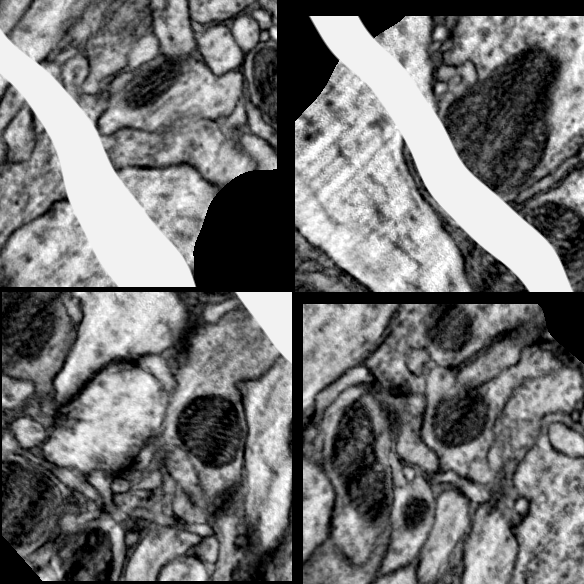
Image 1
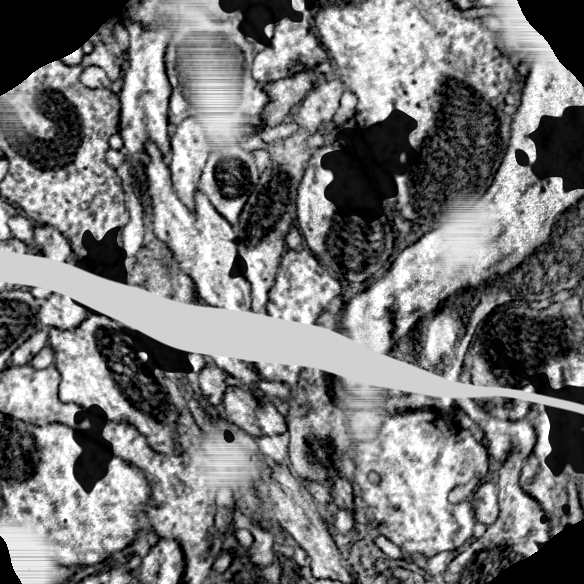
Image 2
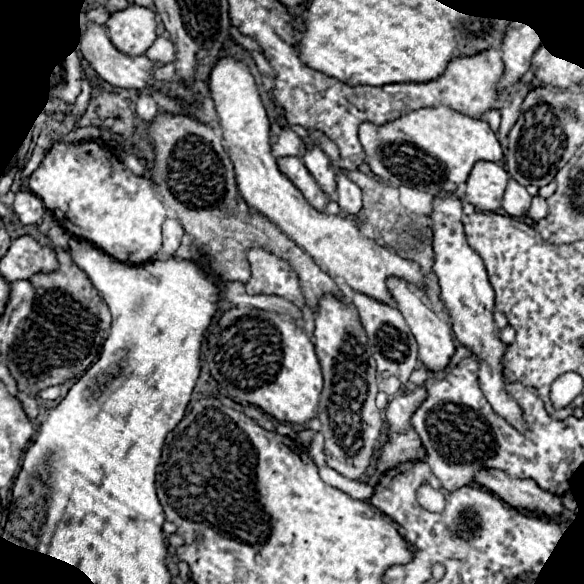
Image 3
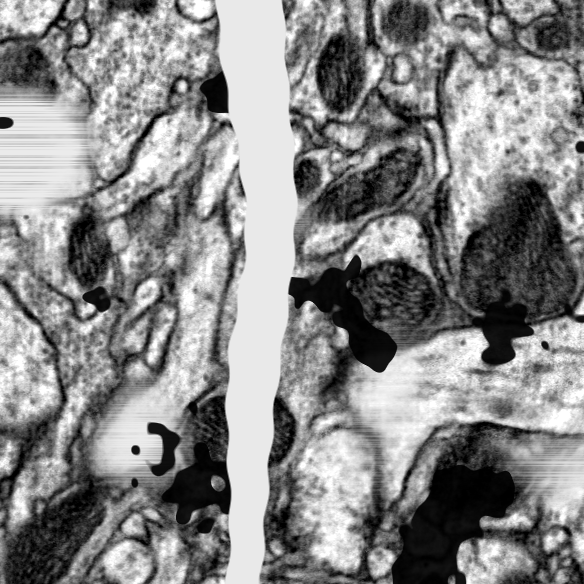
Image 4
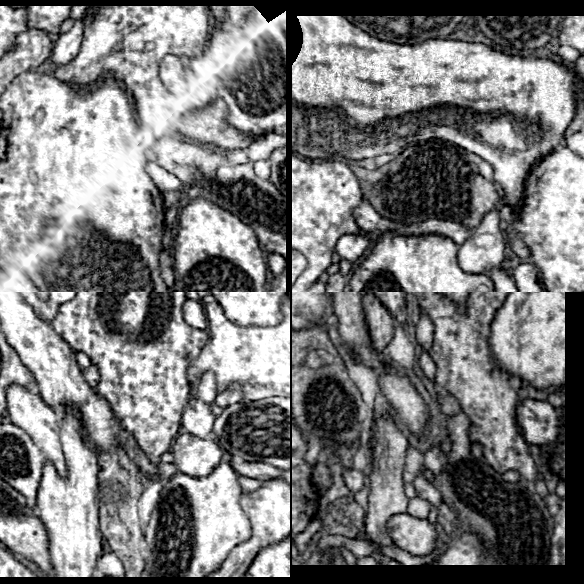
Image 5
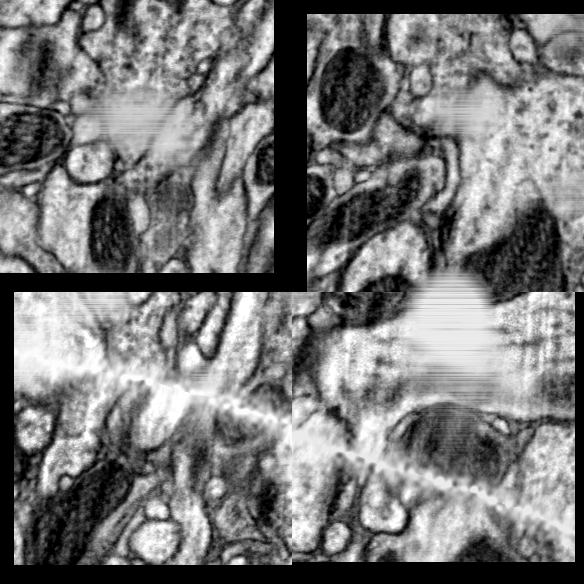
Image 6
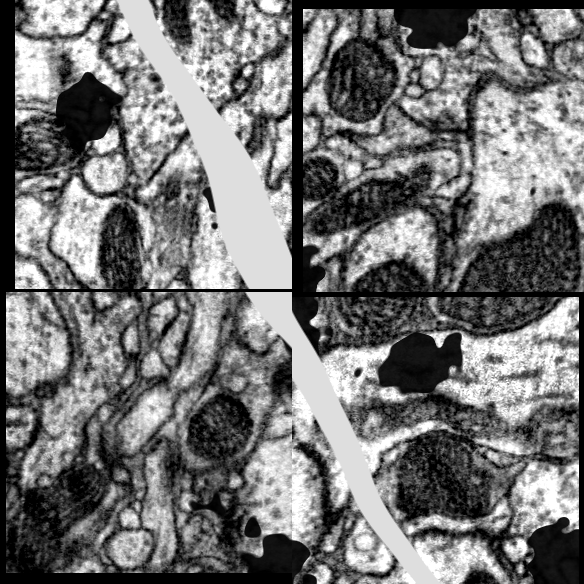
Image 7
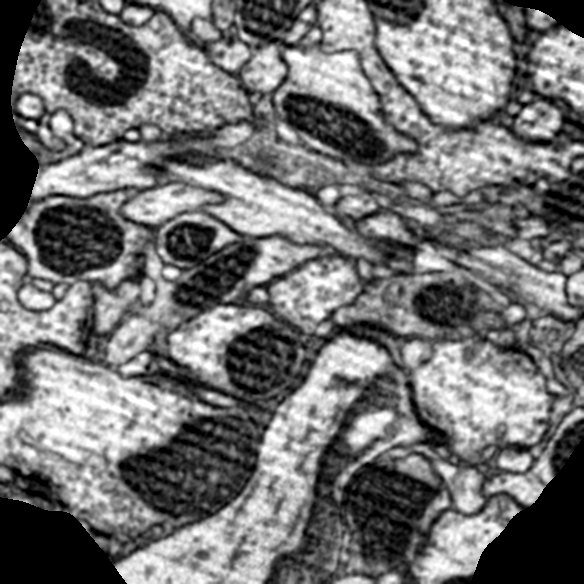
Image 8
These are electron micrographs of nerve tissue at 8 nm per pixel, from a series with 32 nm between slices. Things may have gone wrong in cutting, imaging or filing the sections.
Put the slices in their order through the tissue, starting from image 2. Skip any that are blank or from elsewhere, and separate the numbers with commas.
2, 8, 5, 7, 6, 3, 4, 1

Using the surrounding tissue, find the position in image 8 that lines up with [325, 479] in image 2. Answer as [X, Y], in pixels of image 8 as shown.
[465, 304]

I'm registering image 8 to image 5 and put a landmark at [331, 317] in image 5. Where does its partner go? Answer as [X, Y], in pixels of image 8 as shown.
[359, 266]

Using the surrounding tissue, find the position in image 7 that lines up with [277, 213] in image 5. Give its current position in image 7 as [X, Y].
[338, 214]

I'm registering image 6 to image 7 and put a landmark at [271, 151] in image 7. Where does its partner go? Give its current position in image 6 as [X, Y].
[223, 150]

